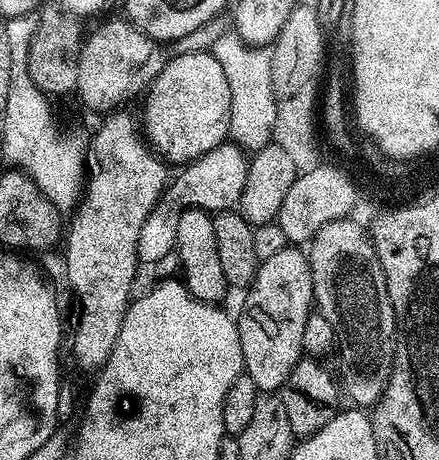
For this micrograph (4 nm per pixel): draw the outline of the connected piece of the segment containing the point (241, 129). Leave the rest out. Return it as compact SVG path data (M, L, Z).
M235 33L228 34L220 34L209 50L221 65L231 94L228 136L242 150L256 153L272 140L272 127L278 109L278 104L273 101L275 90L271 81L271 54L264 48L245 46Z

